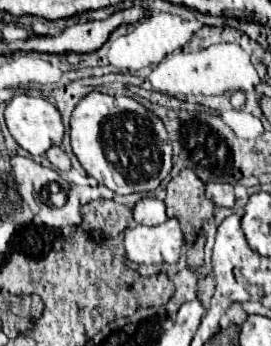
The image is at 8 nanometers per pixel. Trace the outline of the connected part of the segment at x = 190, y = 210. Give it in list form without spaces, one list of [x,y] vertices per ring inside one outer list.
[[[184,169],[180,175],[172,177],[166,194],[167,217],[178,219],[186,241],[194,241],[204,222],[214,214],[214,203],[206,199],[204,183],[192,169]]]

